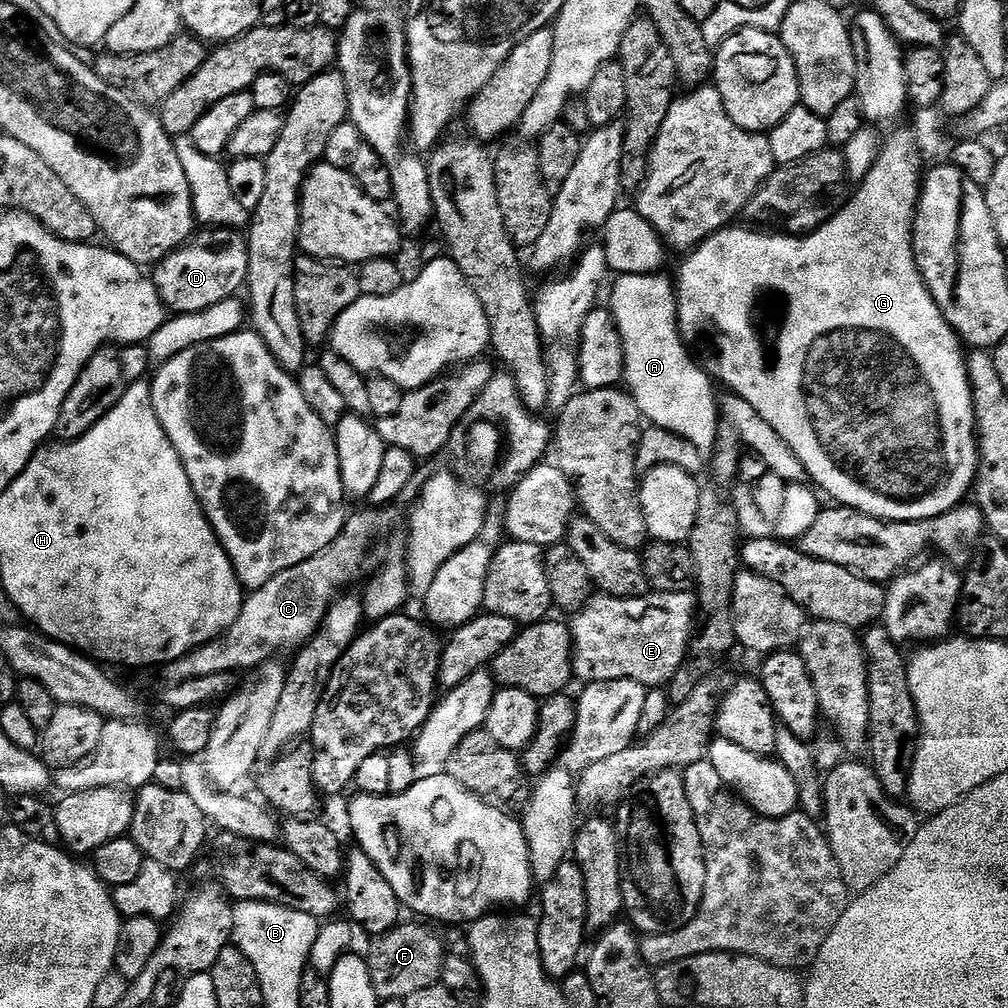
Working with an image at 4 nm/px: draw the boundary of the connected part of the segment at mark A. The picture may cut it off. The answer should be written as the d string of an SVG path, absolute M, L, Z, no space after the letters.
M620 274L615 279L610 311L622 334L626 388L631 392L632 400L638 402L641 417L649 425L670 430L672 434L686 438L686 442L692 443L705 458L711 457L720 439L722 412L718 407L718 396L716 400L716 392L712 389L713 381L709 373L699 363L696 365L692 361L693 353L686 341L680 337L680 319L676 309L676 289L673 281L669 277L667 280L664 274Z

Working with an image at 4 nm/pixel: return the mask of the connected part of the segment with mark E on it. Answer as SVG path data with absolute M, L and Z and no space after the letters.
M692 592L593 595L570 620L572 675L585 685L633 680L645 686L666 686L688 659L697 620L698 600Z

